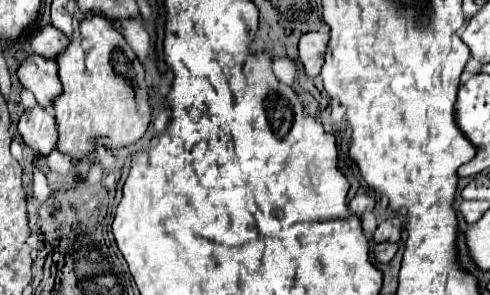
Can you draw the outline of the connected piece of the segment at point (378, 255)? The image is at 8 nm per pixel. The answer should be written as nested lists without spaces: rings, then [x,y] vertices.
[[[379,243],[379,245],[375,245],[375,259],[379,261],[379,263],[389,263],[391,259],[393,259],[393,255],[397,253],[397,245],[395,243]]]

